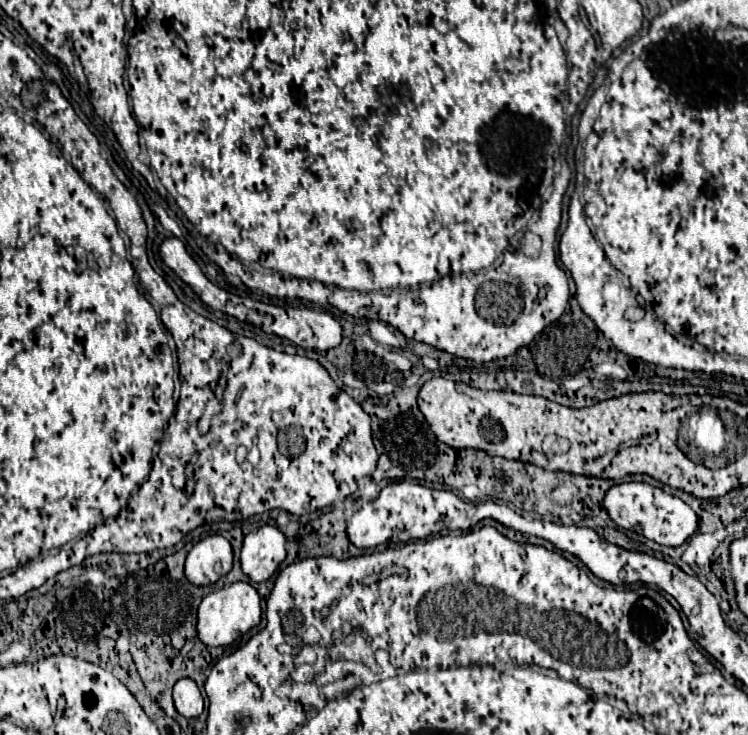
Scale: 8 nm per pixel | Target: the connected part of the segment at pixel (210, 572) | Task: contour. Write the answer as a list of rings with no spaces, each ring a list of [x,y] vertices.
[[[210,535],[198,541],[184,565],[186,579],[194,585],[212,585],[232,569],[232,547],[222,535]]]

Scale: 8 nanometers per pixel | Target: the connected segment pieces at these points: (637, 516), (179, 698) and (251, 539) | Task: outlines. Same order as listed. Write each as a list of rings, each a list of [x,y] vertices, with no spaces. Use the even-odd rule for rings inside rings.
[[[646,483],[614,485],[604,497],[604,507],[618,527],[636,531],[666,547],[680,547],[698,531],[698,515],[682,499]]]
[[[180,679],[174,685],[174,705],[186,719],[194,719],[204,711],[204,699],[192,679]]]
[[[264,525],[256,533],[248,533],[244,537],[240,563],[242,571],[250,577],[250,581],[262,583],[274,575],[274,571],[286,557],[284,545],[284,535],[272,525]]]

